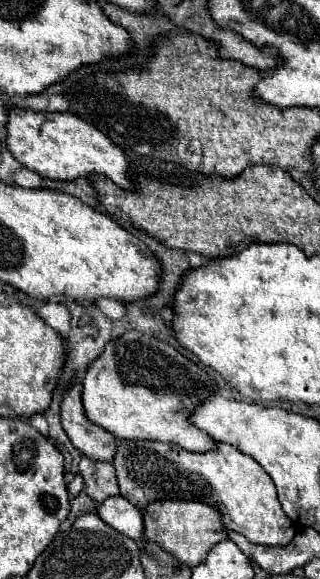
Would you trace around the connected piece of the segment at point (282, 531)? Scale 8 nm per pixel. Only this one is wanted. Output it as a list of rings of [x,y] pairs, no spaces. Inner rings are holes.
[[[119,440],[117,452],[113,458],[113,466],[117,472],[121,496],[127,498],[131,504],[135,504],[141,510],[147,508],[155,500],[163,502],[163,500],[197,500],[199,498],[199,502],[211,504],[217,510],[221,510],[223,518],[229,520],[229,528],[233,532],[243,534],[249,542],[265,544],[265,546],[287,546],[295,536],[295,526],[285,516],[285,512],[281,510],[281,504],[277,500],[275,484],[265,474],[265,470],[255,464],[255,460],[251,456],[243,454],[235,446],[217,442],[213,450],[205,452],[205,454],[197,454],[197,452],[187,452],[175,444],[165,444],[165,442]]]

